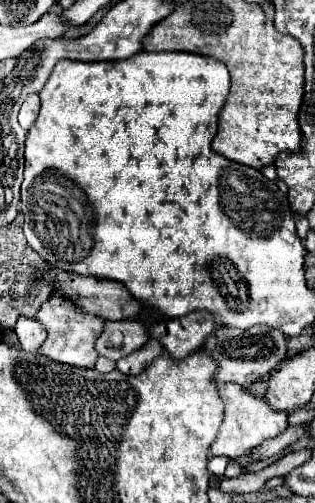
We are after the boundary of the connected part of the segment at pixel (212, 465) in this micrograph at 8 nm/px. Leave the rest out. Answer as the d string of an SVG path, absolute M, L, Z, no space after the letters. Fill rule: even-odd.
M222 456L222 457L213 457L209 462L208 462L208 470L218 476L222 477L224 476L224 472L226 469L228 463L228 458Z

